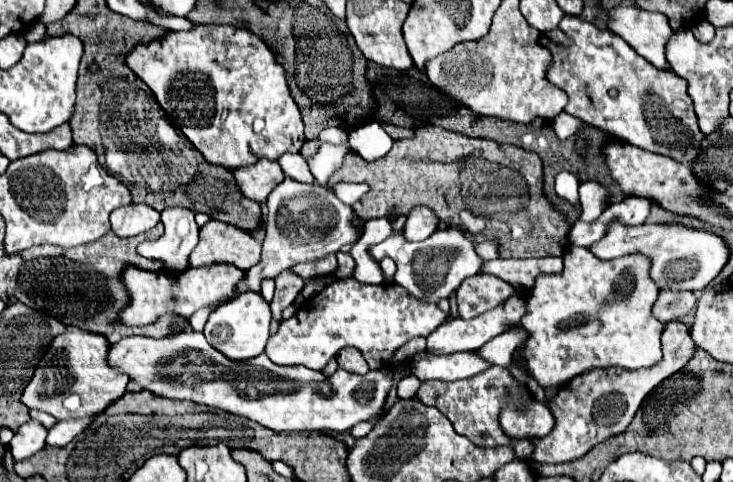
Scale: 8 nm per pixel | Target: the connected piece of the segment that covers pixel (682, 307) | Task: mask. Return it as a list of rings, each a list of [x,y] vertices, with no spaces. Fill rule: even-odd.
[[[662,290],[658,302],[654,304],[654,316],[658,316],[658,320],[666,324],[686,316],[694,308],[694,304],[696,304],[696,296],[692,292]]]

